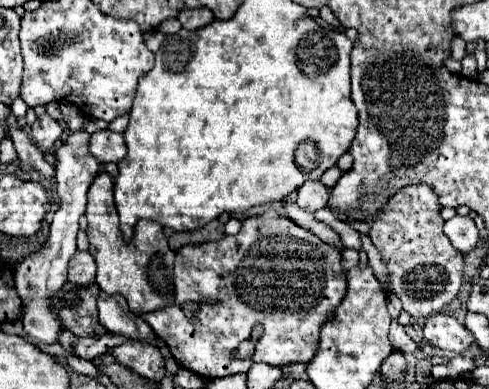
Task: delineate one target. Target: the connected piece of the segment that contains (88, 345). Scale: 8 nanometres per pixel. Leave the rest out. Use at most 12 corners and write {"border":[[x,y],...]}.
{"border":[[105,333],[97,339],[81,337],[71,351],[79,359],[93,361],[113,345],[129,339],[117,333]]}

